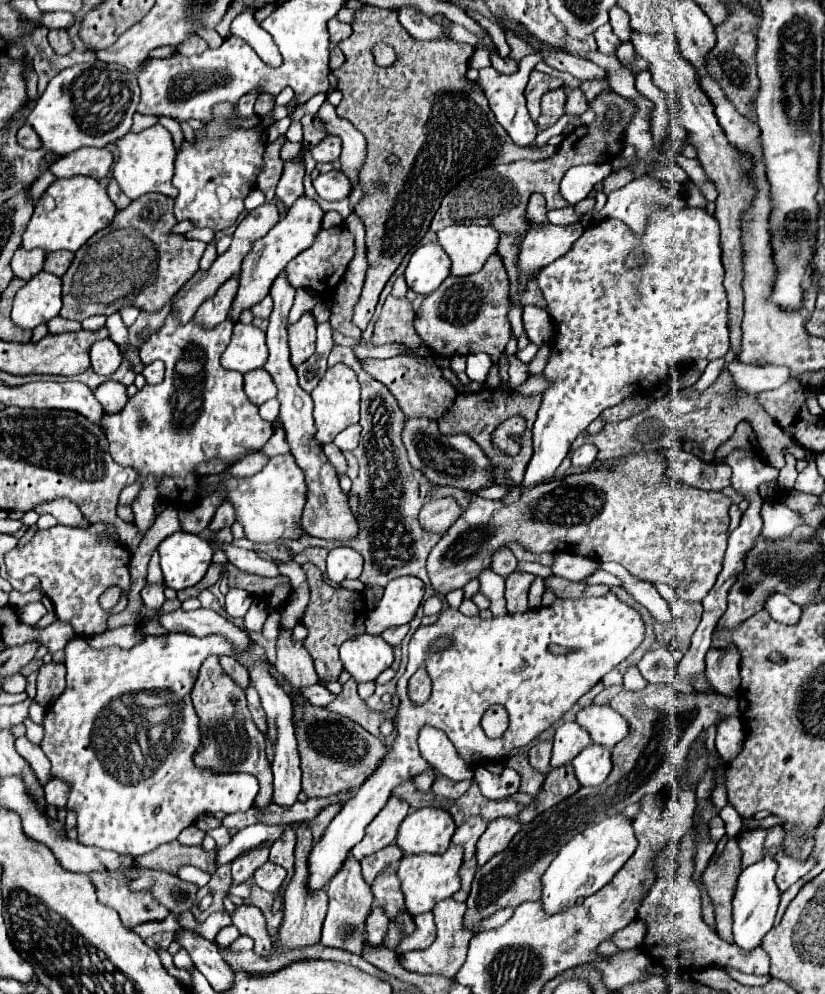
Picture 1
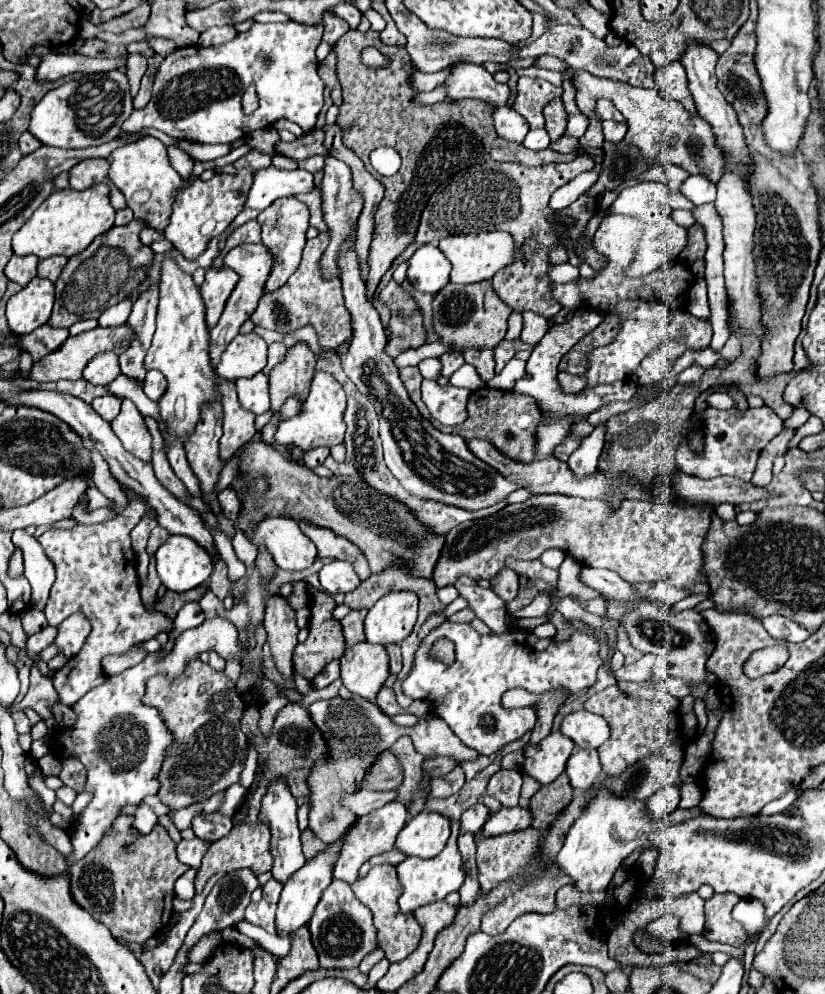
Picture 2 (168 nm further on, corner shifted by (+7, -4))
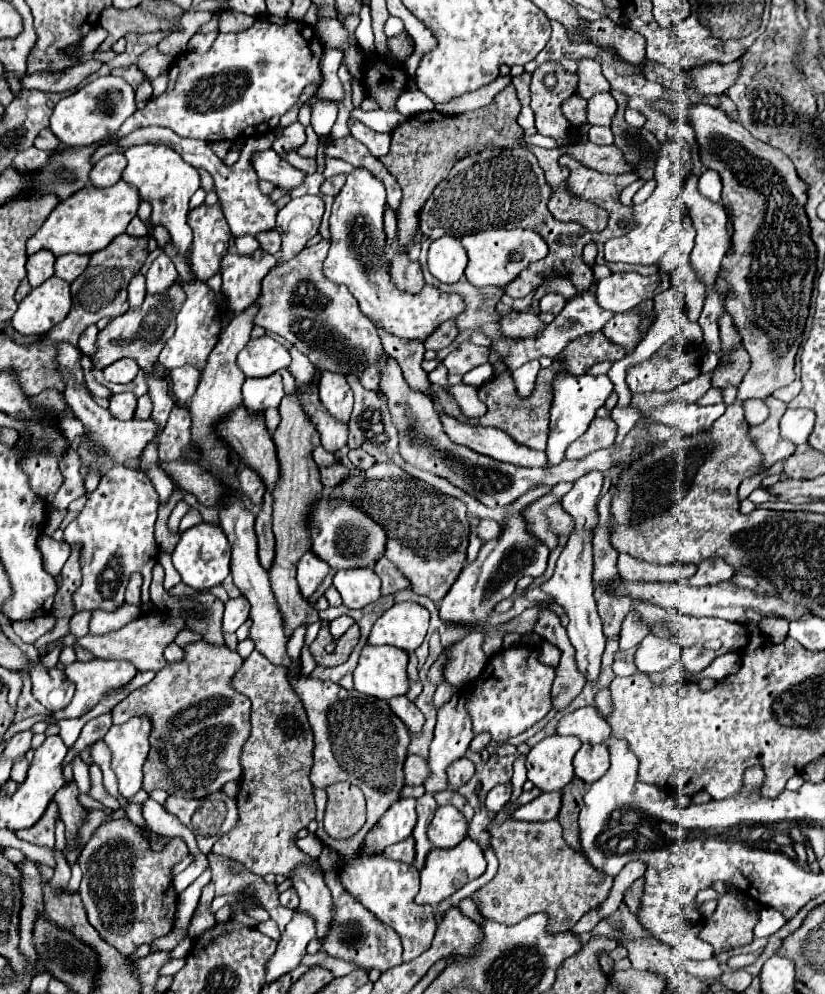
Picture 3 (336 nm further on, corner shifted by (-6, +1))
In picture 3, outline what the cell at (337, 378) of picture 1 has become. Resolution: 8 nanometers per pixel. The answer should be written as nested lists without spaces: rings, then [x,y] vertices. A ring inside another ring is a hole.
[[[323,372],[319,380],[319,396],[331,416],[341,422],[349,422],[353,408],[353,392],[343,374]]]

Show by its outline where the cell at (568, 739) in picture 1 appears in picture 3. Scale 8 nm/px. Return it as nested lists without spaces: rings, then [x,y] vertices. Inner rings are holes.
[[[547,736],[535,744],[525,760],[527,780],[543,792],[563,790],[573,780],[573,756],[581,742],[575,736]]]

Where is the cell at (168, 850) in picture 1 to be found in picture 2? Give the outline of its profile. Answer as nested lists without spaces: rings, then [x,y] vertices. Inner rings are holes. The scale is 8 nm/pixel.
[[[120,815],[114,827],[108,831],[108,835],[102,839],[102,843],[96,849],[92,849],[92,853],[88,853],[86,857],[82,857],[70,867],[70,879],[72,879],[72,895],[76,903],[88,909],[96,921],[104,923],[116,939],[128,943],[144,943],[146,939],[154,937],[168,925],[174,913],[172,909],[174,883],[190,867],[178,861],[176,843],[168,837],[168,831],[162,825],[156,825],[148,835],[134,837],[131,832],[133,818],[132,815]]]

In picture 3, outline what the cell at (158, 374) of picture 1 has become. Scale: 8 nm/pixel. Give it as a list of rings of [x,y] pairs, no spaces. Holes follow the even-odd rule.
[[[181,366],[171,370],[171,380],[173,380],[173,394],[179,398],[181,404],[189,404],[191,396],[197,390],[197,384],[201,380],[201,370],[189,366]]]

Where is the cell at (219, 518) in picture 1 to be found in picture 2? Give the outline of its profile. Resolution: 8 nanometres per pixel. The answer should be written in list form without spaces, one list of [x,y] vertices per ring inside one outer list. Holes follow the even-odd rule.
[[[224,489],[218,493],[218,503],[220,503],[220,515],[228,517],[230,521],[236,521],[240,515],[240,497],[234,489]]]

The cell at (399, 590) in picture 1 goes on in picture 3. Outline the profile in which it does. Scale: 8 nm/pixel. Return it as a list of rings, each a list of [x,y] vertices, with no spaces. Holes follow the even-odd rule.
[[[399,602],[375,622],[367,638],[369,644],[389,644],[405,652],[417,650],[429,628],[429,612],[415,602]]]

